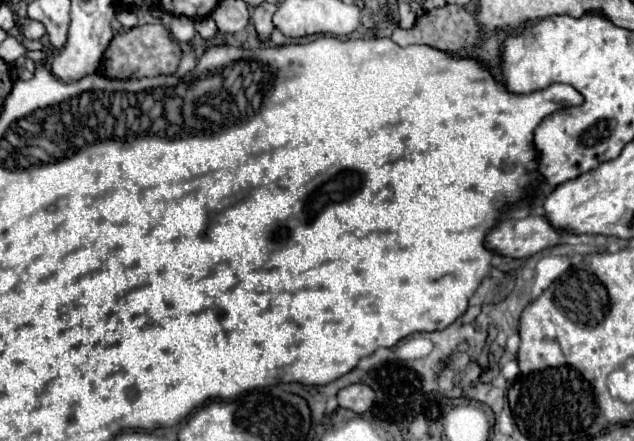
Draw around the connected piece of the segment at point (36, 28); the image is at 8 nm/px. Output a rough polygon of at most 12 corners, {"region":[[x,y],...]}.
{"region":[[18,20],[16,26],[26,38],[40,40],[46,34],[40,22]]}

